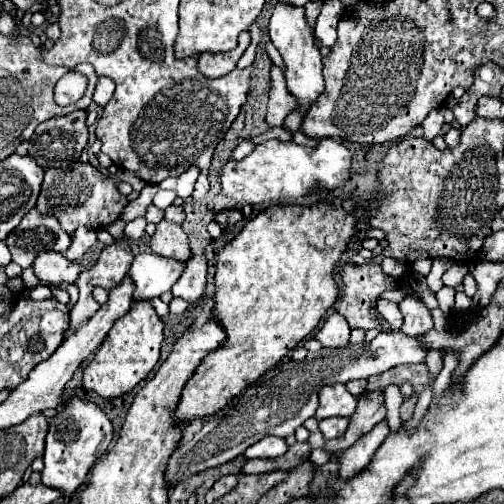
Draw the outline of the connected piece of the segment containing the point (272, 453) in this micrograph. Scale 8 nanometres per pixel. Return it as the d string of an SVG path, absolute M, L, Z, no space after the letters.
M266 436L260 442L256 442L254 446L246 448L244 456L246 458L278 458L282 454L286 454L288 444L284 438L278 436Z

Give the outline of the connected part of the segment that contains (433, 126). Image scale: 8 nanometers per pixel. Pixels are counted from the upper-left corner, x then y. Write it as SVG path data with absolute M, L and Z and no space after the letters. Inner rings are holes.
M440 106L438 110L432 110L426 120L422 122L422 128L424 128L424 138L426 140L432 140L434 136L440 134L442 130L442 124L444 124L444 106Z

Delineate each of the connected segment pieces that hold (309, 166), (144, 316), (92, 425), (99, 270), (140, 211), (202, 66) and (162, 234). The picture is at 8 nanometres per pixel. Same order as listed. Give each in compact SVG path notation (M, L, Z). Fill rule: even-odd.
M332 138L318 140L316 148L300 146L296 142L282 140L266 140L258 144L244 160L228 160L220 172L222 194L228 200L236 200L238 204L278 204L296 200L316 186L320 188L338 188L350 174L352 154L344 144L338 144Z
M148 300L134 302L132 308L114 322L112 330L98 346L94 358L84 370L84 388L94 390L102 398L118 398L130 392L140 380L144 380L160 358L160 344L164 340L162 320Z
M72 398L66 404L66 410L50 418L50 430L46 436L46 452L44 452L42 484L56 488L62 494L74 494L84 484L90 468L96 464L102 440L104 438L112 440L112 436L114 436L112 422L94 402Z
M126 240L106 246L100 252L96 264L92 266L94 286L102 286L106 290L116 288L122 282L122 278L126 276L126 270L130 270L132 260L134 260L134 254Z
M146 184L146 186L142 188L140 196L138 196L134 202L128 202L128 206L124 208L124 212L122 212L120 218L126 220L126 222L130 222L130 220L134 220L134 218L144 216L146 210L148 210L148 206L152 206L152 198L154 198L156 192L158 192L158 186Z
M240 34L238 38L238 46L226 54L202 54L198 58L198 70L206 76L206 78L222 78L228 72L232 72L240 60L240 56L244 54L244 50L250 44L250 34Z
M162 220L156 226L156 232L150 240L150 248L154 254L160 254L164 258L176 258L176 260L188 260L190 258L190 240L184 234L184 230L174 224Z

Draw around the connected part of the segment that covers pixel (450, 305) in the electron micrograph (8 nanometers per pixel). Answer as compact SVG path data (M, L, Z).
M444 286L436 292L438 306L445 314L450 314L454 310L456 291L452 287Z

